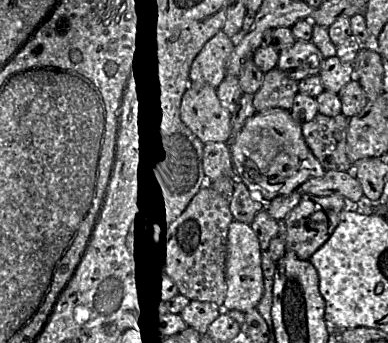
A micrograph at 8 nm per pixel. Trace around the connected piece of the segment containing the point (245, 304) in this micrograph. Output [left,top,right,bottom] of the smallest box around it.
[220,219,264,313]

